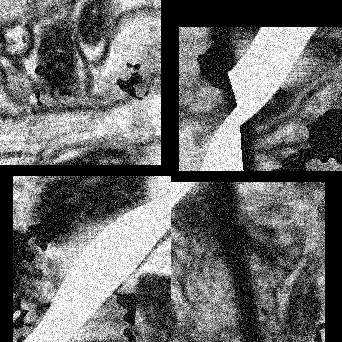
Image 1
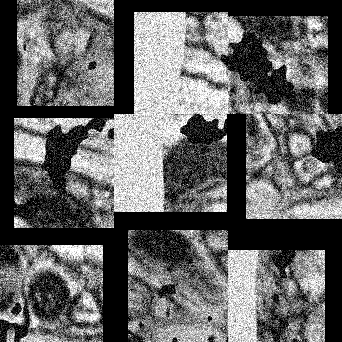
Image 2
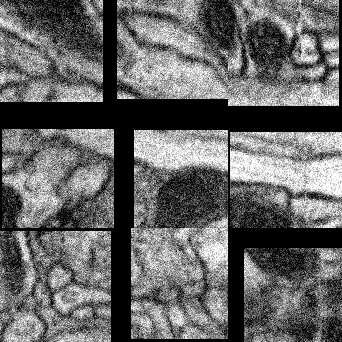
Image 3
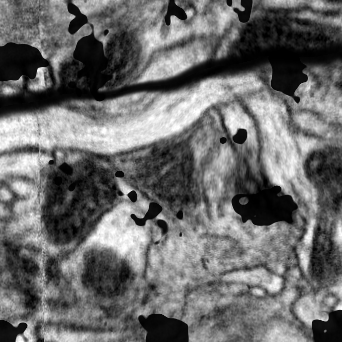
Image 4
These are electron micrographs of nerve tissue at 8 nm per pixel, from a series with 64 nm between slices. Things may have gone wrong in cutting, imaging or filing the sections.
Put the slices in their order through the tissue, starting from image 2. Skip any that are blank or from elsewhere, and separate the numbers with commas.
2, 3, 4, 1

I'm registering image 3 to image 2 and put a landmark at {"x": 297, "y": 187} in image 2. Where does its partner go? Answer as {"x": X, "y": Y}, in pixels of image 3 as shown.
{"x": 60, "y": 317}

